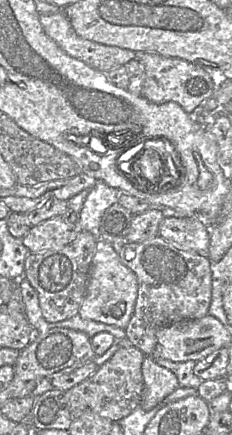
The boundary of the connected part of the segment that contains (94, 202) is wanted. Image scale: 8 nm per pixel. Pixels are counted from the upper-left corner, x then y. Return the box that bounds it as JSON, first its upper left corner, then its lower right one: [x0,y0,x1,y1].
[78,181,121,239]

